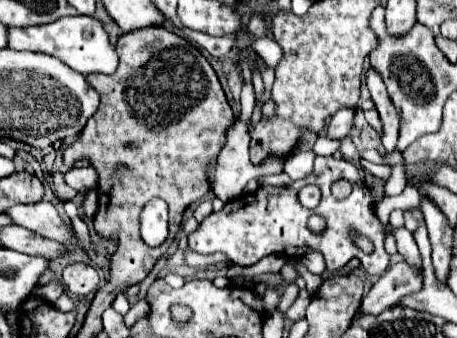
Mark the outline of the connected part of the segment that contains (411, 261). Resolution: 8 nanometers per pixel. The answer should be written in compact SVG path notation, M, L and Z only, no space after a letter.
M399 228L399 230L393 230L395 238L397 238L397 248L399 248L399 254L405 258L405 262L409 266L413 266L415 270L421 270L421 256L419 256L419 248L413 240L413 234L407 230L407 228Z

